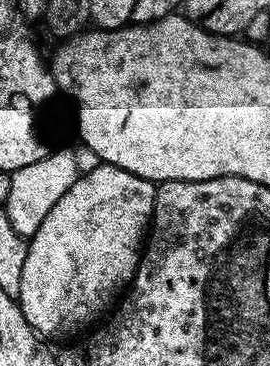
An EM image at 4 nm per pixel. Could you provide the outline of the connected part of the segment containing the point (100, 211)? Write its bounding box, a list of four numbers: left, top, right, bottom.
[16,164,157,340]

